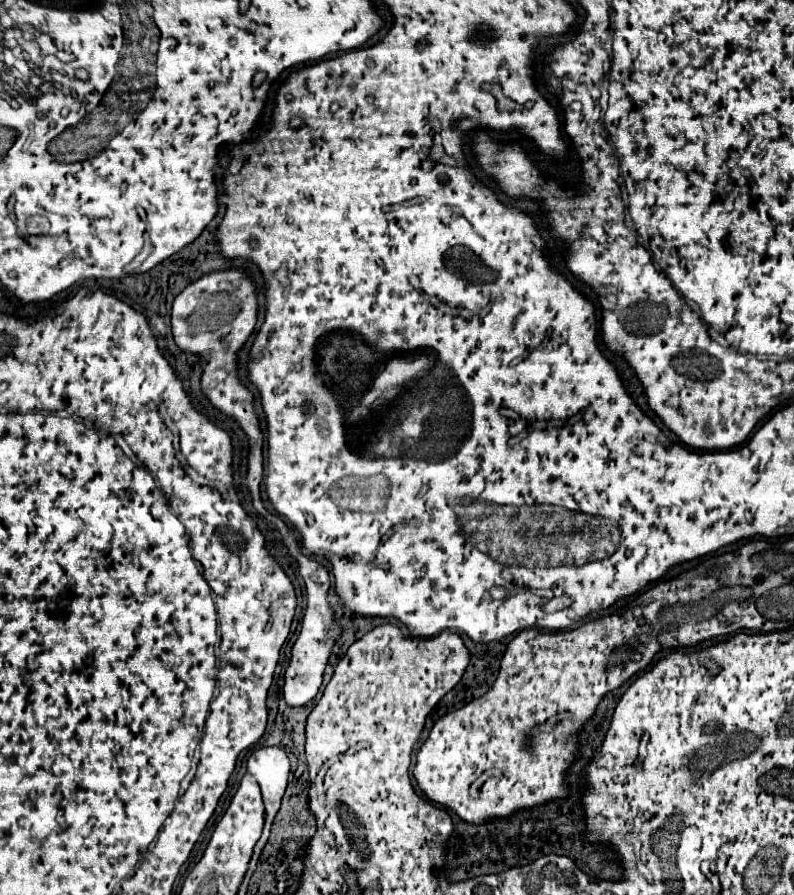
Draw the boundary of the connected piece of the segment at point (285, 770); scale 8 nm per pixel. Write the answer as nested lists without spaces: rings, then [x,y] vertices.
[[[262,747],[254,751],[248,759],[248,773],[256,777],[262,789],[264,805],[266,805],[266,831],[270,823],[274,821],[282,795],[288,785],[288,773],[290,773],[290,763],[286,753],[280,747]]]

